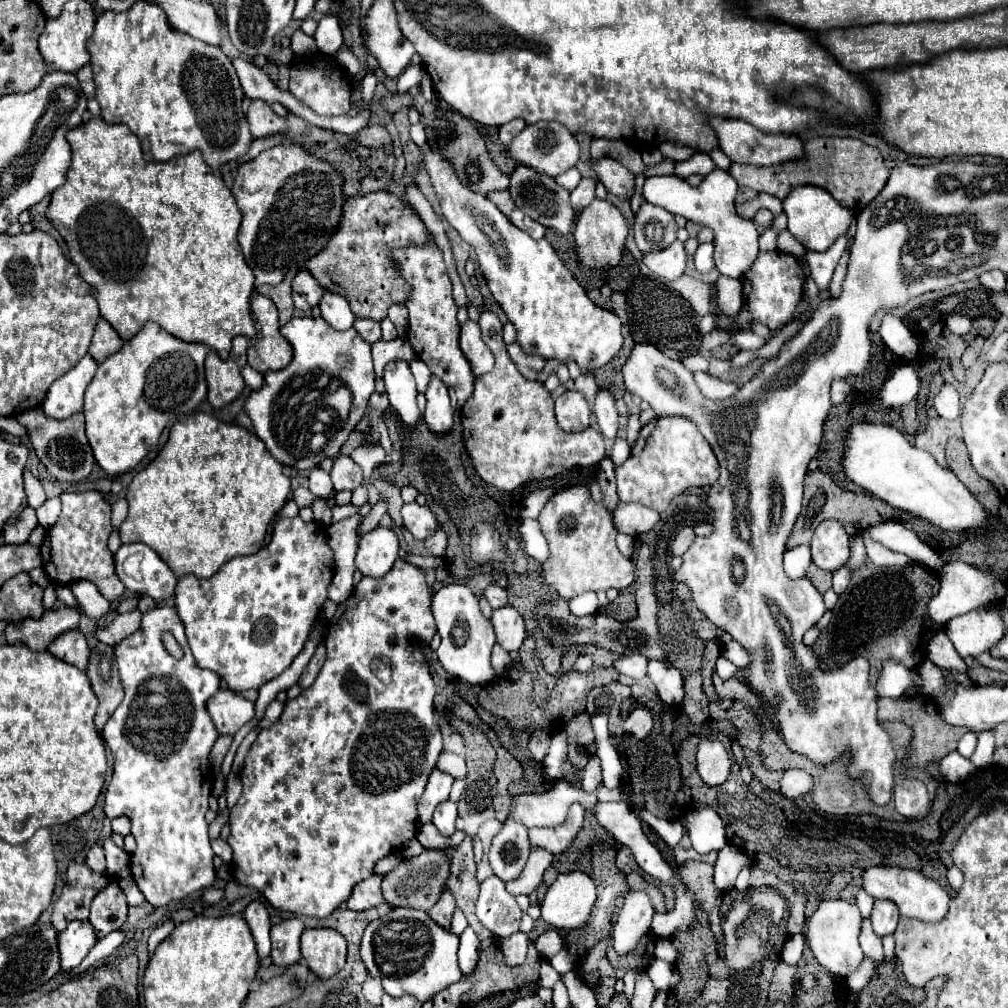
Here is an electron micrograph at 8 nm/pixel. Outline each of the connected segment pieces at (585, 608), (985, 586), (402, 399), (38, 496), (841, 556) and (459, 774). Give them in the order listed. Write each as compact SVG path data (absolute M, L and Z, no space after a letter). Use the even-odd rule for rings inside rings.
M586 592L578 598L568 600L568 608L574 616L588 616L588 614L598 610L598 598L596 598L594 592Z
M952 562L952 564L946 564L942 568L940 592L928 600L926 610L928 610L928 618L934 624L944 626L956 616L968 614L970 610L976 610L980 606L1002 600L1002 596L1006 596L1006 582L1004 580L998 580L998 578L994 578L990 574L984 574L984 572L968 566L966 562Z
M394 360L386 366L384 372L386 394L390 398L392 408L400 414L404 430L416 426L420 418L420 410L416 406L416 382L410 372L410 364L406 360Z
M24 470L24 490L26 490L28 506L32 506L32 508L38 508L46 500L40 480L36 476L32 476L32 472L28 472L28 470Z
M824 520L810 542L812 562L824 570L838 570L850 558L850 536L838 520Z
M442 752L438 758L438 770L452 774L454 778L466 778L466 762L464 758L460 758L458 754L450 754L450 752Z

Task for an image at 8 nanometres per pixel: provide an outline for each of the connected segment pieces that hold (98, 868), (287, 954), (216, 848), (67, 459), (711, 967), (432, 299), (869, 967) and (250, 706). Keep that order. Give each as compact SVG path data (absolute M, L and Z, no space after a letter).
M92 846L88 850L88 856L86 856L86 866L92 870L92 872L98 872L98 874L104 874L106 872L106 860L104 860L104 850L102 846Z
M298 918L282 920L280 924L272 926L272 964L276 966L290 966L300 960L300 934L304 924Z
M218 838L211 841L211 847L214 854L220 857L224 862L230 863L232 861L232 849L227 842Z
M30 410L30 412L22 412L22 416L18 416L18 422L28 428L36 456L46 466L46 470L52 474L52 478L56 478L58 482L76 482L90 474L94 466L94 456L92 456L90 444L84 434L84 414L82 412L60 422L60 420L50 420L42 416L42 410Z
M711 953L706 957L708 973L714 978L728 978L732 971L726 968L723 958L718 953Z
M428 244L426 248L404 248L394 250L396 264L400 274L406 278L406 282L412 286L412 296L406 304L410 312L410 324L408 324L408 340L418 354L420 360L426 362L426 366L448 386L454 388L458 404L462 406L466 398L472 394L474 388L474 370L468 362L468 358L460 350L460 324L456 318L458 306L452 298L452 282L446 274L446 266L442 260L440 250L434 244Z
M866 958L866 964L862 964L862 968L858 968L858 972L854 972L854 974L848 976L848 988L852 992L860 992L868 984L874 968L876 968L876 964L870 958Z
M220 690L208 700L208 714L220 736L234 736L254 718L254 702L232 690Z

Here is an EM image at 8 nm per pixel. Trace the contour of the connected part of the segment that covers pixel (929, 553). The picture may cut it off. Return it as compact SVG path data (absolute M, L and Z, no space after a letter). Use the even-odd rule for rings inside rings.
M888 520L886 524L872 524L864 532L872 540L876 540L876 542L880 542L880 544L896 550L896 552L902 552L902 554L910 556L918 564L924 564L924 566L934 568L934 570L940 570L944 566L944 562L940 560L940 556L928 544L924 544L916 536L916 532L908 530L900 522Z

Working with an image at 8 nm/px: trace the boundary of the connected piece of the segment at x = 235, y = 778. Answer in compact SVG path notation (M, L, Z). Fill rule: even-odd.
M230 773L226 782L226 800L228 808L232 808L238 798L242 794L242 782L240 782L240 777L234 773Z

